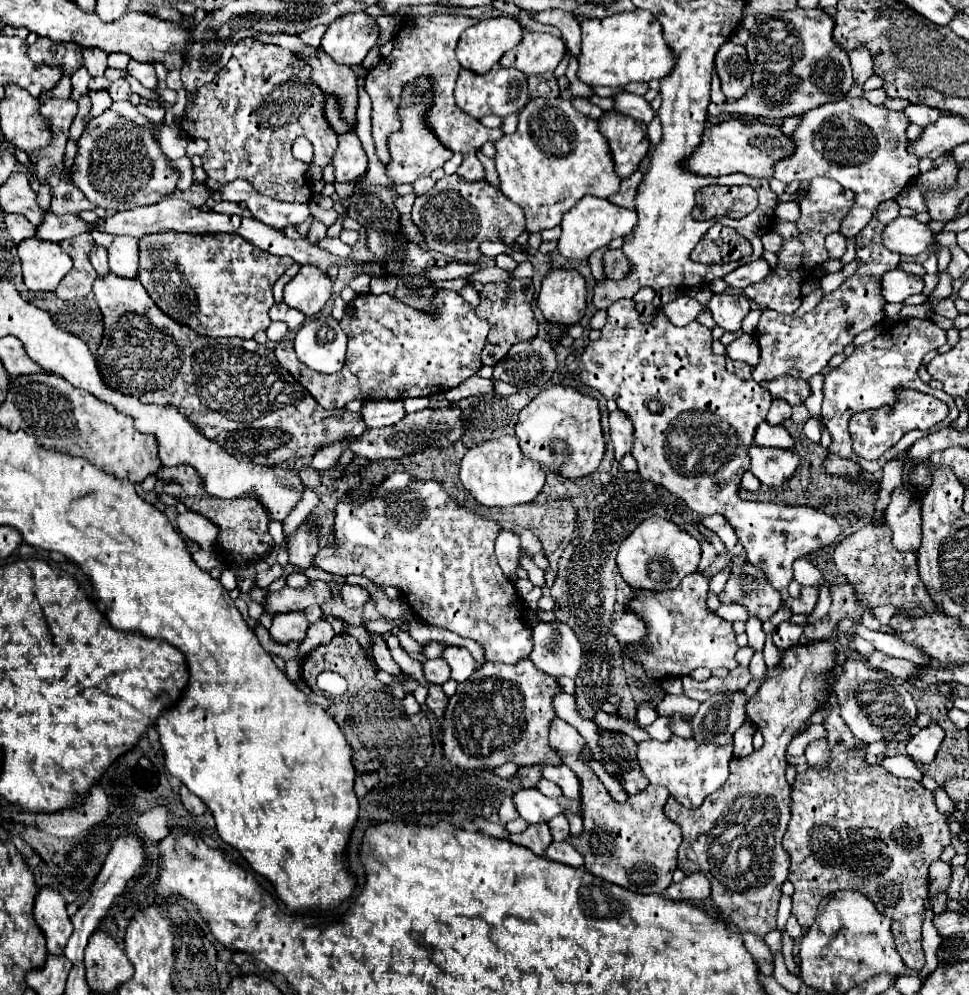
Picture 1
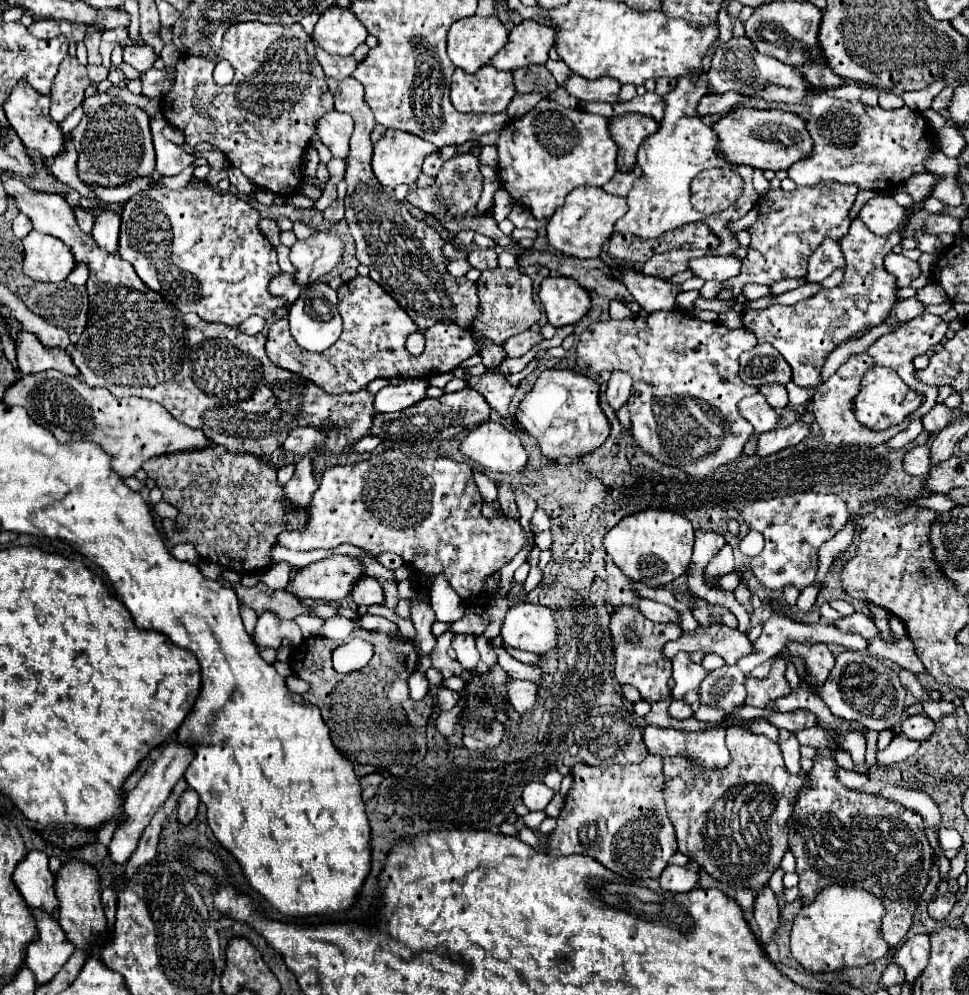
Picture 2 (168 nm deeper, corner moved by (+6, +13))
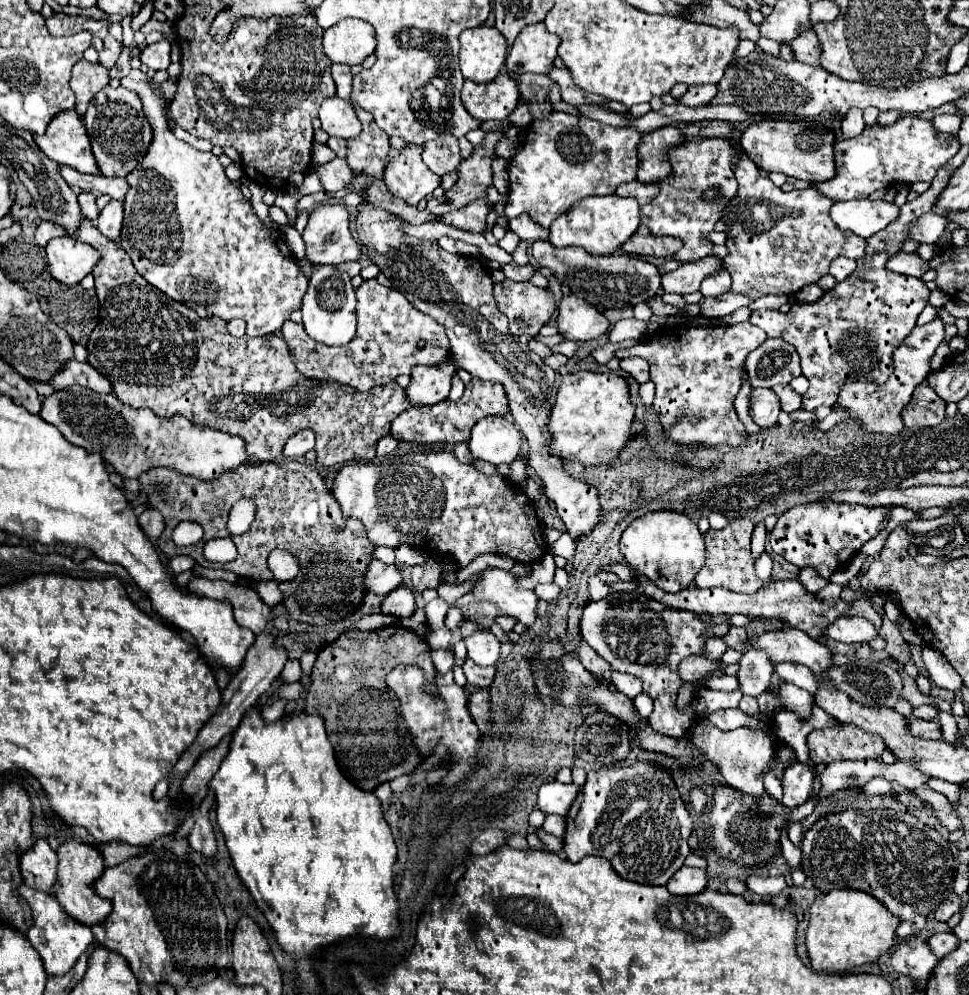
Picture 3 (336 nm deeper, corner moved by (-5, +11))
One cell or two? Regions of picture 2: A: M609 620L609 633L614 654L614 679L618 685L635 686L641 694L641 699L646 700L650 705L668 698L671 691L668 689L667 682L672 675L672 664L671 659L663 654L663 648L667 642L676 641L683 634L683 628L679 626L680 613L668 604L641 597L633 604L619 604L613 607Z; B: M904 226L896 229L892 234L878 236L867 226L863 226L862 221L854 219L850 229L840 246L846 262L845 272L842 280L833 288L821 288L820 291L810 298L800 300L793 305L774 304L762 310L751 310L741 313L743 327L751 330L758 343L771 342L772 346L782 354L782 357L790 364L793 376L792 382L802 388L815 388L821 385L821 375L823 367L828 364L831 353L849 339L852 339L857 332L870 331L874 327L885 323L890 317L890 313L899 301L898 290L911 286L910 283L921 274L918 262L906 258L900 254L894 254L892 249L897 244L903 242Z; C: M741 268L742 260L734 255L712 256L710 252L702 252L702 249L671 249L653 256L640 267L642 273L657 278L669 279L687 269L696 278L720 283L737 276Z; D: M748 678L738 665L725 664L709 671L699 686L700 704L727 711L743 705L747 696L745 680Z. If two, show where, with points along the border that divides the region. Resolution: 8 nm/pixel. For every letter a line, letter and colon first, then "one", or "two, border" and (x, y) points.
A: two, border (638, 599), (638, 606), (641, 612), (653, 621), (673, 621), (678, 623)
B: two, border (891, 253), (883, 259), (882, 263), (883, 267), (894, 276), (899, 287)
C: two, border (709, 255), (692, 257), (686, 263), (687, 268)
D: one

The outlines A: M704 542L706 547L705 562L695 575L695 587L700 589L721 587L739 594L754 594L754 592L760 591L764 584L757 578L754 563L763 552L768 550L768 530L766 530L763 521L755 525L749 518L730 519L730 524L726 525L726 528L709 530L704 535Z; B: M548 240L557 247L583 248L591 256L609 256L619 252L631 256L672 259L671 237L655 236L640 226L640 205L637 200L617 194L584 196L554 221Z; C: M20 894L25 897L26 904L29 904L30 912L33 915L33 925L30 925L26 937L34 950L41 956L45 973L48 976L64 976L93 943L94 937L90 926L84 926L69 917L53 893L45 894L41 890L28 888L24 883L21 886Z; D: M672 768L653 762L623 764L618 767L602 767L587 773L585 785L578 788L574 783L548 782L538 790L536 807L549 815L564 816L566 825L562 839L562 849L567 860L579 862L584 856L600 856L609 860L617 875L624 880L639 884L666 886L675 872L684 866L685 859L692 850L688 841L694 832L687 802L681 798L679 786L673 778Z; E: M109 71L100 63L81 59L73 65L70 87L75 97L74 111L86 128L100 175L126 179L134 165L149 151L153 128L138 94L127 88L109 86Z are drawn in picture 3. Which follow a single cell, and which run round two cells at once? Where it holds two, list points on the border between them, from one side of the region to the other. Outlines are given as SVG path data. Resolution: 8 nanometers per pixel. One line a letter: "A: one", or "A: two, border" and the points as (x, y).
A: two, border (756, 525), (751, 534), (749, 545), (750, 556), (754, 562)
B: two, border (639, 225), (620, 246), (619, 251)
C: one
D: two, border (580, 788), (572, 802), (565, 816)
E: two, border (108, 85), (105, 85), (90, 100), (81, 118)

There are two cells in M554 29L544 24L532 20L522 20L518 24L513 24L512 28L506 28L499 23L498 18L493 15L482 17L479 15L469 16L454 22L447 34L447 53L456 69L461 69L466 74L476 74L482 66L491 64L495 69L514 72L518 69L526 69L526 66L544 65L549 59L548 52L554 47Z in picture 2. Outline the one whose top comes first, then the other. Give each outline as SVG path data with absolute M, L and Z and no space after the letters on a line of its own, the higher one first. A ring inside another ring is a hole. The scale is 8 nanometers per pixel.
M479 15L469 16L454 22L447 34L447 53L456 69L461 69L466 74L476 74L482 66L491 64L492 58L506 44L509 28L499 23L493 15L482 17Z
M522 20L513 24L509 29L506 44L494 55L491 65L495 69L514 72L518 69L526 69L526 66L544 65L549 59L548 52L554 47L554 29L532 20Z

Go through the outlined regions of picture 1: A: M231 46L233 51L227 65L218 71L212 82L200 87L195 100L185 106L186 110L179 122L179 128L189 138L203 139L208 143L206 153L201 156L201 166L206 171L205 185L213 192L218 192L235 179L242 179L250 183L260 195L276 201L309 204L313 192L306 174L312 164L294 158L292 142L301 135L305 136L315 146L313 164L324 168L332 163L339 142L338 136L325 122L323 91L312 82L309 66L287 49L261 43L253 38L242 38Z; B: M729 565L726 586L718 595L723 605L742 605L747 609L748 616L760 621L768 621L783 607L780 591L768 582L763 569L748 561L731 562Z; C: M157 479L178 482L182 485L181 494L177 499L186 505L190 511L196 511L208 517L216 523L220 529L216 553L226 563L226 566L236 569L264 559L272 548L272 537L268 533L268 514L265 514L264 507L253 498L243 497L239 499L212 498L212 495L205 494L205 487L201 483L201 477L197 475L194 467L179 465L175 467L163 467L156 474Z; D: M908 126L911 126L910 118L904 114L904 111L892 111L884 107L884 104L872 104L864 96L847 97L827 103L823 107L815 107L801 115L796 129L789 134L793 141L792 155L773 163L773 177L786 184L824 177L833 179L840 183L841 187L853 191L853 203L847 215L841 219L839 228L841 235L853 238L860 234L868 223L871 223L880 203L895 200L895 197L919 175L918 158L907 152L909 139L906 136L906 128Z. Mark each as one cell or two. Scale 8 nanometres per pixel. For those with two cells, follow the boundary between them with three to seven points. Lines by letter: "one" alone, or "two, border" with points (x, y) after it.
A: one
B: one
C: one
D: one

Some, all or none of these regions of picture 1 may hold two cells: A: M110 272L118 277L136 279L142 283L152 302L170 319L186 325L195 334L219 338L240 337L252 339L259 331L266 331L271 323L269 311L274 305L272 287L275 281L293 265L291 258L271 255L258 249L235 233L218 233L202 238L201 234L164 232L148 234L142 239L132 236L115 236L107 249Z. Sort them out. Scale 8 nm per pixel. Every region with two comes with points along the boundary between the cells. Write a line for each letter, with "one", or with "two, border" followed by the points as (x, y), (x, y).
A: two, border (139, 240), (138, 259), (138, 277)

